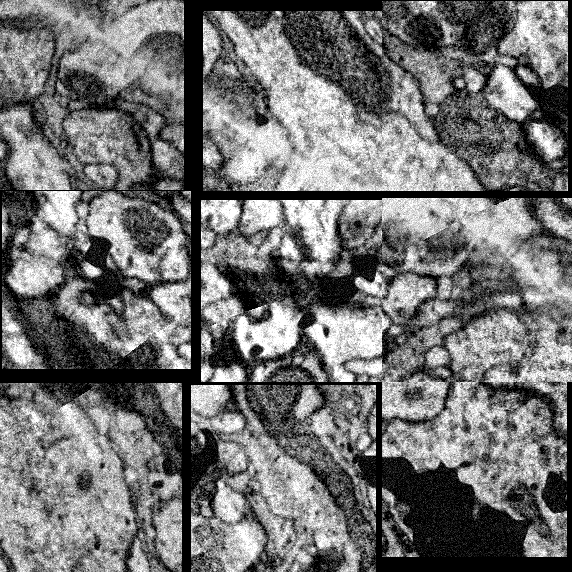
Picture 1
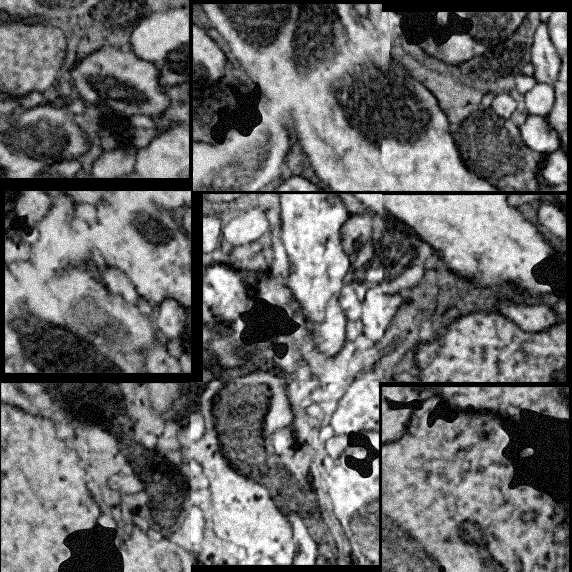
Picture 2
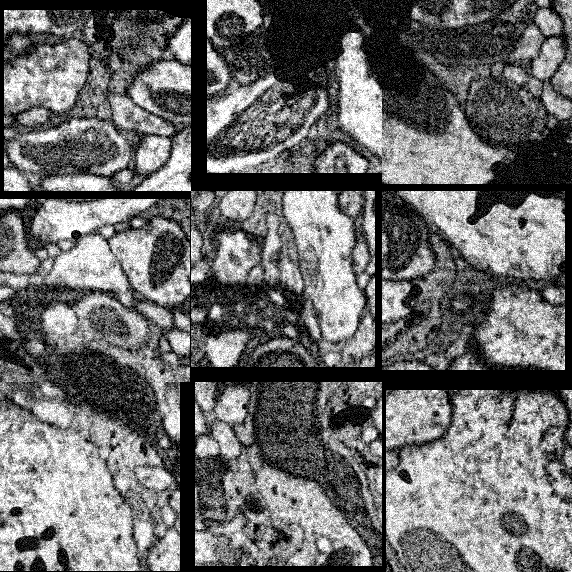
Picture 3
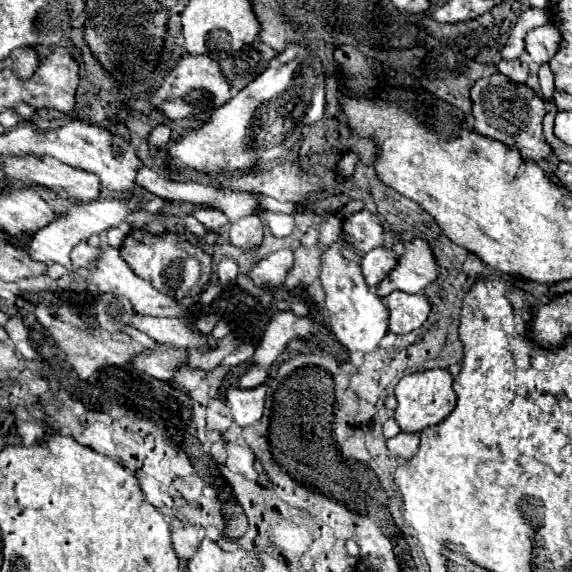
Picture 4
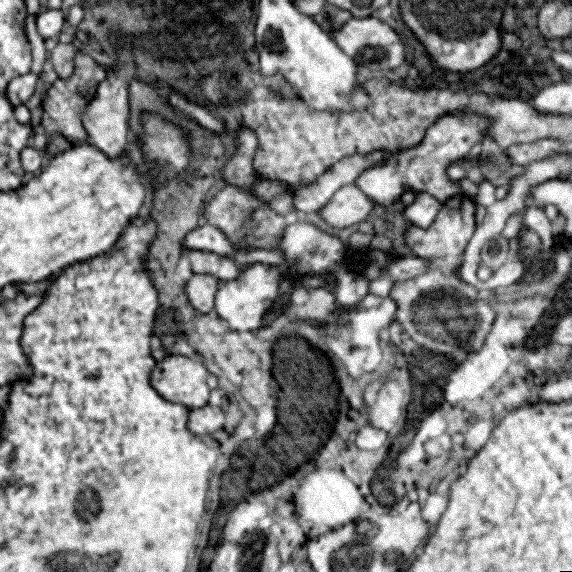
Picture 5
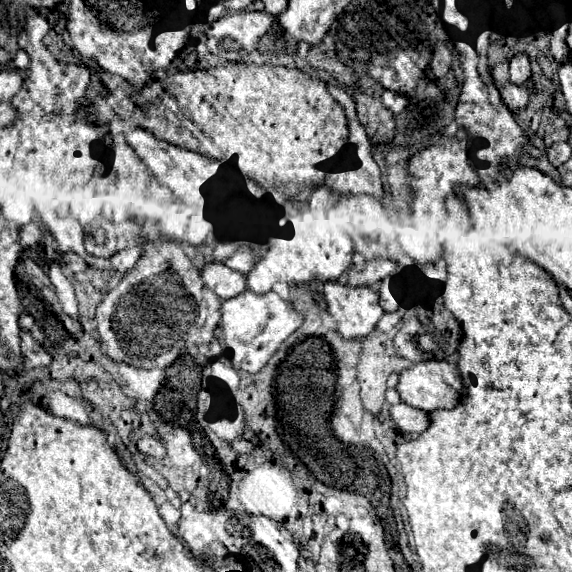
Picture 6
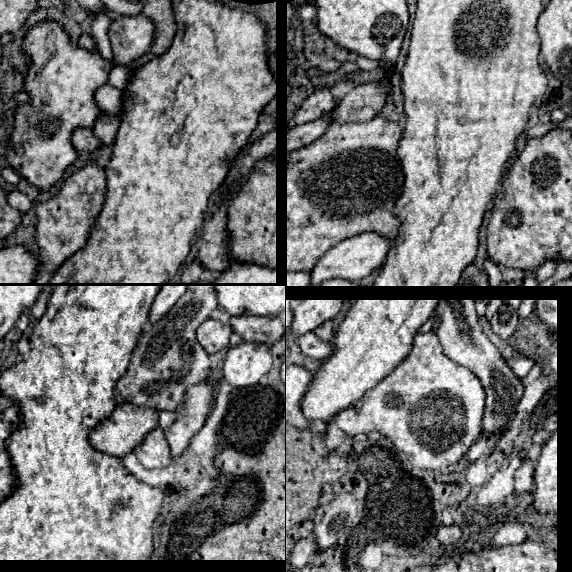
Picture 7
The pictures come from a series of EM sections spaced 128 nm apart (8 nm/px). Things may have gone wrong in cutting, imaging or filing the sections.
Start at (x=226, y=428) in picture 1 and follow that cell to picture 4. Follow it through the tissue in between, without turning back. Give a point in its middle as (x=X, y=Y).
(x=247, y=405)

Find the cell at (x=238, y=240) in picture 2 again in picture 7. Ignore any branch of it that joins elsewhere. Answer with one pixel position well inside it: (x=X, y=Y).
(x=312, y=311)

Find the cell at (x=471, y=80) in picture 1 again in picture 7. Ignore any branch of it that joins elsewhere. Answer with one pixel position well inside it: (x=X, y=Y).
(x=82, y=140)

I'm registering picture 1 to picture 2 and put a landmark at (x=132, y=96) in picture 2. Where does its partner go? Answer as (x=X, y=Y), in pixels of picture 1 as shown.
(x=134, y=96)

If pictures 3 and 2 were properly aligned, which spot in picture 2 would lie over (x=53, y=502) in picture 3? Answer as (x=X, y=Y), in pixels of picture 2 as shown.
(x=23, y=504)

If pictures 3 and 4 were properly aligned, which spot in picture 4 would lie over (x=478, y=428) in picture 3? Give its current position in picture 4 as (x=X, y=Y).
(x=492, y=408)

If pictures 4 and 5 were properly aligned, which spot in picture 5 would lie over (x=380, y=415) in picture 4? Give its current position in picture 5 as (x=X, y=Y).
(x=231, y=389)

